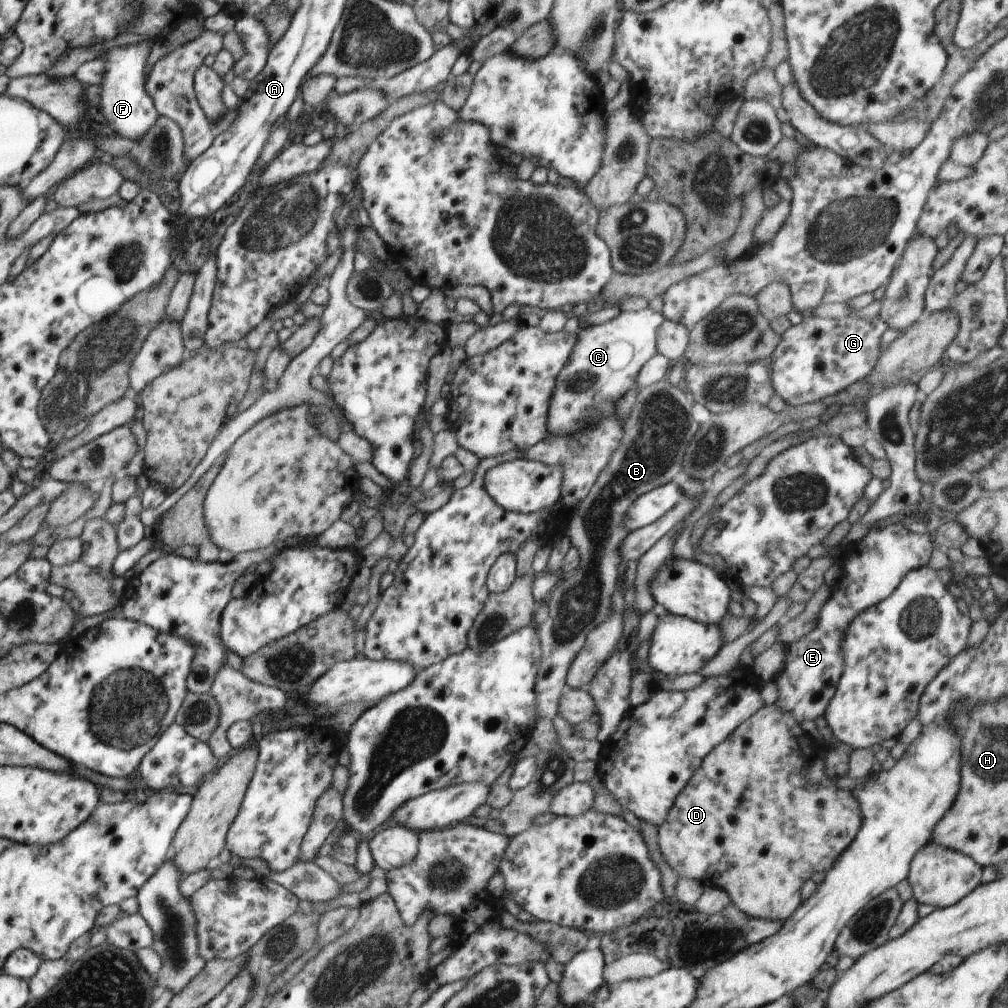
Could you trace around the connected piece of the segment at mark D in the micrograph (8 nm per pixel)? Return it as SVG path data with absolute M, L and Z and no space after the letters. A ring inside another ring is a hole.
M776 704L764 705L702 760L699 770L694 772L690 782L686 784L686 788L678 794L674 806L670 808L666 822L660 828L657 828L660 852L668 866L678 873L678 877L699 881L704 888L708 886L721 887L729 895L736 908L744 914L748 914L752 919L785 922L788 918L791 918L802 902L802 886L810 880L815 872L828 872L834 866L834 862L838 862L838 858L845 853L846 848L858 836L858 830L862 826L862 812L860 812L858 800L849 791L840 790L826 772L826 749L825 745L817 742L802 730L798 720L794 720L794 716L790 712L780 710ZM789 756L794 756L796 762L802 766L800 772L787 771L787 758Z

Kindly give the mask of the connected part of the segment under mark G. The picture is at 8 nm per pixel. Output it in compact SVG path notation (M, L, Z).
M858 314L849 315L843 318L820 318L811 316L804 318L800 324L790 326L782 340L778 342L772 352L772 363L770 369L770 384L774 386L774 392L780 396L788 405L799 406L817 401L824 401L828 396L848 389L858 381L866 379L872 372L876 360L881 354L880 342L882 334L888 330L886 322L882 318L860 318Z

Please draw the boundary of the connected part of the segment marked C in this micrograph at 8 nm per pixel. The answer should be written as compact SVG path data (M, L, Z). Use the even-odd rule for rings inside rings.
M647 307L645 310L621 312L619 316L604 324L592 326L588 330L580 330L570 362L566 362L566 368L562 368L562 374L558 374L554 384L554 398L550 400L552 404L548 414L547 434L552 432L576 434L578 430L586 430L584 426L588 426L588 420L590 424L594 424L600 414L606 416L617 410L618 400L632 388L642 366L657 354L657 332L664 320L662 313Z

